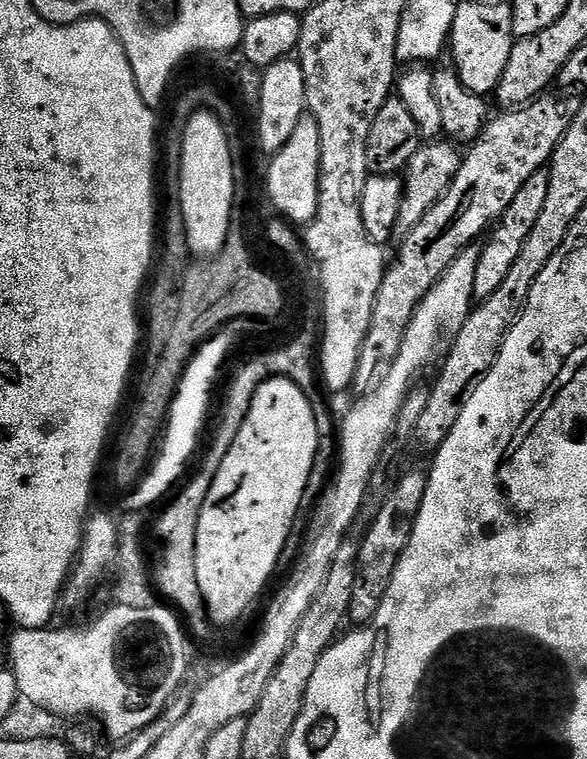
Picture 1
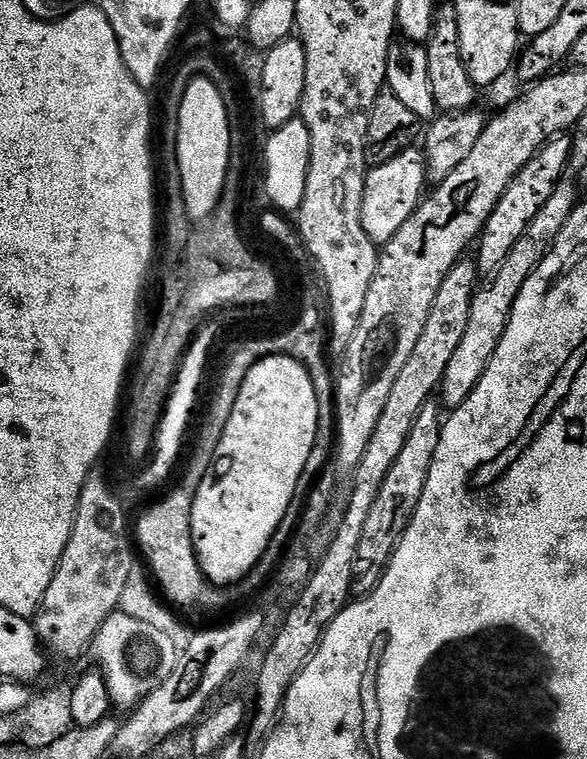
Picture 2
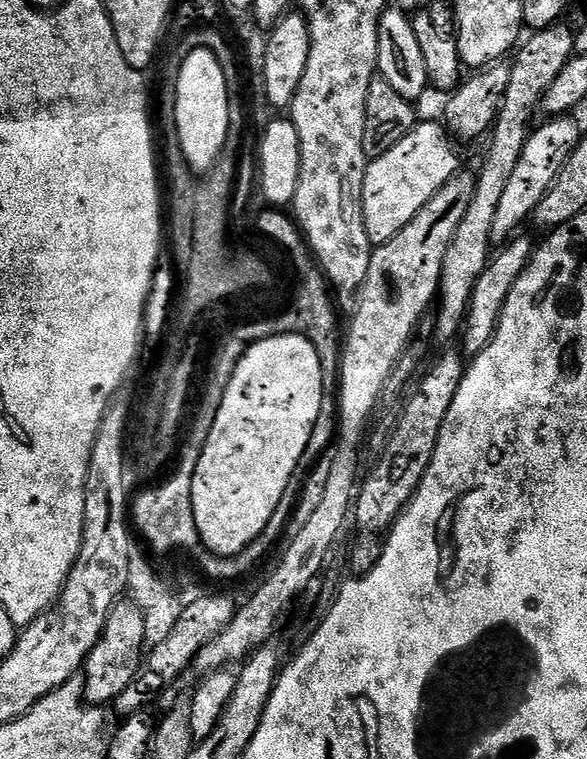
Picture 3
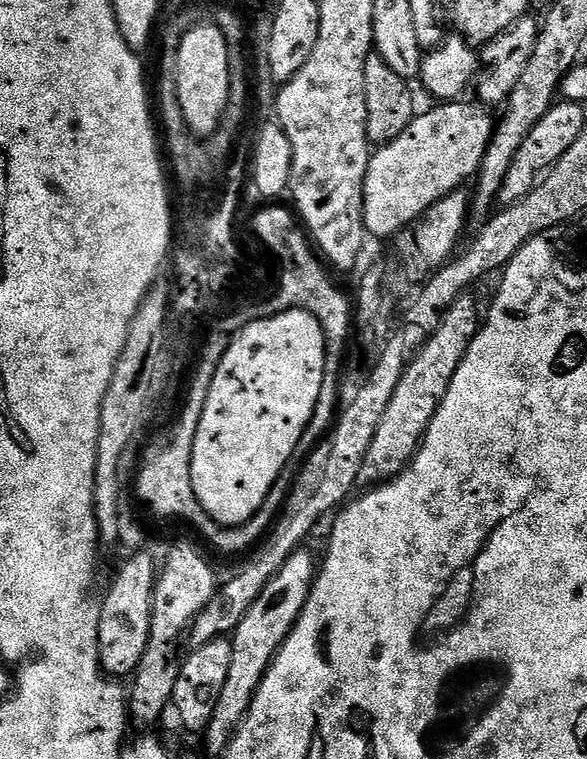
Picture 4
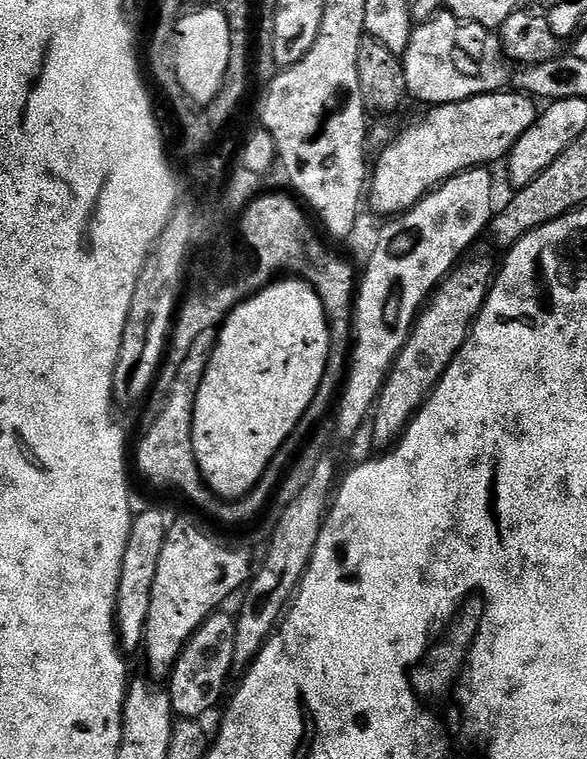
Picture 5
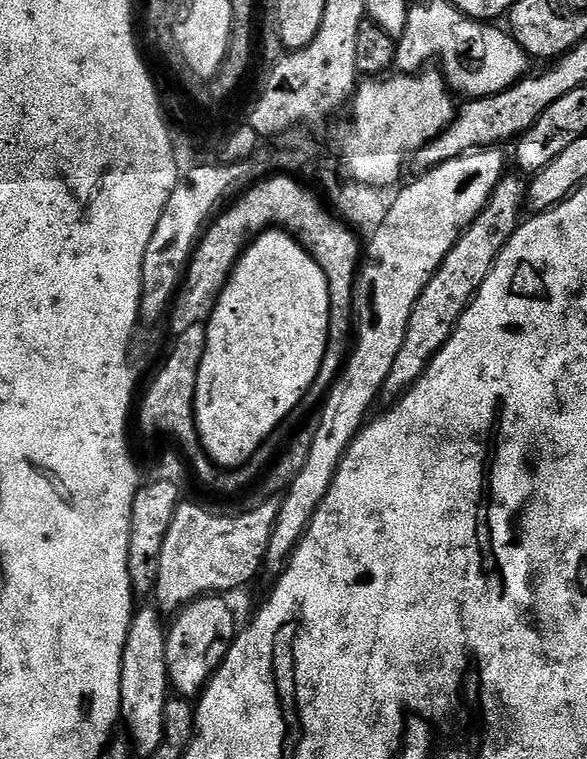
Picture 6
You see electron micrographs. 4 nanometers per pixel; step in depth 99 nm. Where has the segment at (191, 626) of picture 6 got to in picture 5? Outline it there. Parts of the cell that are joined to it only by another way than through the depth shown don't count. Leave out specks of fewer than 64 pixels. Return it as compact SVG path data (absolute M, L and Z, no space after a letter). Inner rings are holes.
M224 610L215 612L213 616L206 618L206 622L202 622L200 629L186 642L171 676L166 681L166 691L172 703L173 713L179 719L200 720L220 699L221 701L225 699L224 687L228 684L228 675L234 671L234 638L236 637L236 621L226 613L227 611Z

